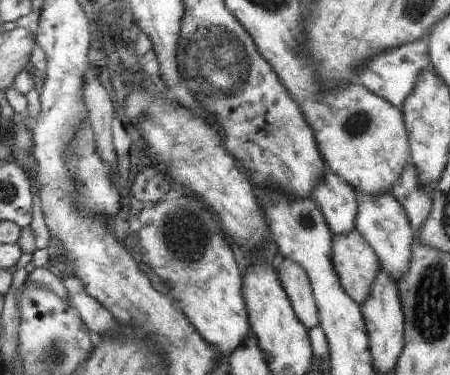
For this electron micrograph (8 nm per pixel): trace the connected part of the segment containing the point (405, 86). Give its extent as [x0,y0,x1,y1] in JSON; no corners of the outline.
[359,39,433,108]

